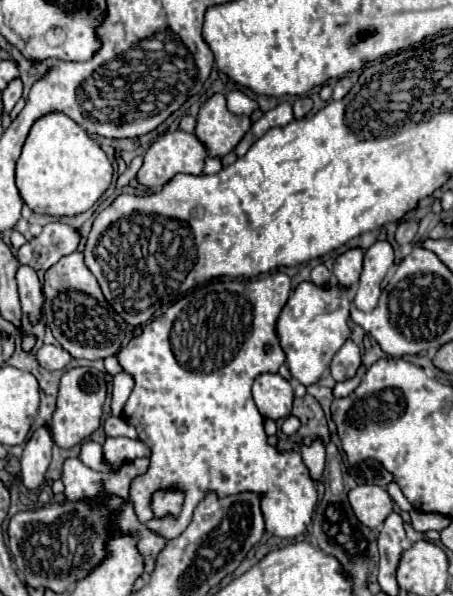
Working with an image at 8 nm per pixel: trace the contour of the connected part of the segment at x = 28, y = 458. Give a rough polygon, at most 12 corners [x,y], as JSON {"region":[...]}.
{"region":[[46,426],[34,430],[22,454],[22,484],[42,486],[52,458]]}

